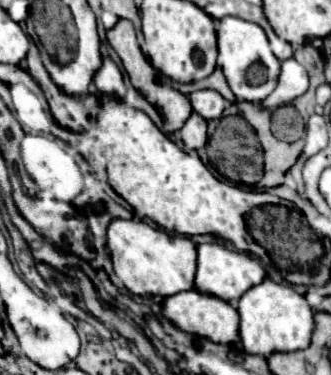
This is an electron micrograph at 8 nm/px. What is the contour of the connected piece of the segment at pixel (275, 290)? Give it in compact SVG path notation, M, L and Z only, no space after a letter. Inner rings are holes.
M265 278L259 286L253 286L239 300L239 336L241 346L247 354L259 354L269 358L275 352L305 350L311 344L311 334L315 330L313 310L303 294L295 292L289 284L277 284Z

